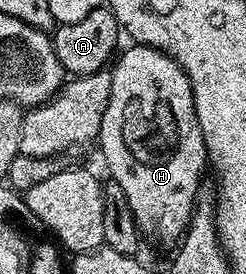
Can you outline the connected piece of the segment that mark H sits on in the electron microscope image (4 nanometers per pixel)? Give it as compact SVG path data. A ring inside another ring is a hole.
M135 43L129 46L124 54L121 52L115 58L116 69L111 70L110 99L102 115L98 146L100 145L100 153L108 164L107 176L117 181L122 191L126 191L130 211L134 211L141 234L148 236L149 233L160 241L176 243L187 231L192 212L201 196L200 180L208 165L206 143L198 127L190 79L182 71L182 67L178 67L178 63L174 63L174 59L167 57L160 49Z

